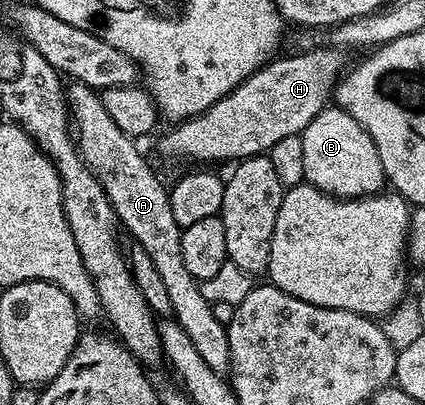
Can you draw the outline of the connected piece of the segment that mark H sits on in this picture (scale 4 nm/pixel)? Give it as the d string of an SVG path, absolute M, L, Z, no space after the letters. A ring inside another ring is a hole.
M325 46L291 55L269 60L229 96L214 102L202 114L169 127L172 129L160 140L161 150L180 160L239 162L247 156L267 153L281 138L303 134L306 126L333 99L336 83L346 68L345 53Z

